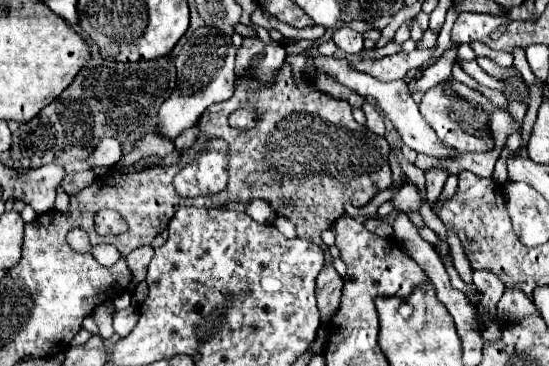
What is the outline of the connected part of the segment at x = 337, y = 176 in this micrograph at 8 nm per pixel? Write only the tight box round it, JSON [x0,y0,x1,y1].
[194,63,392,323]

